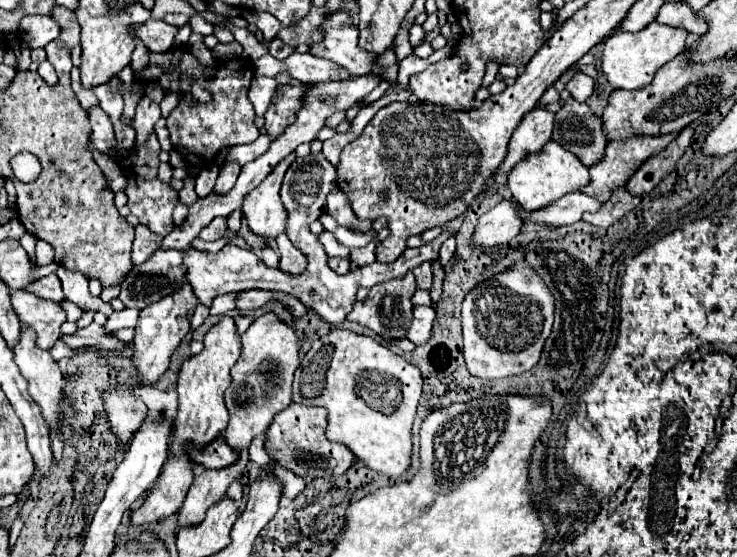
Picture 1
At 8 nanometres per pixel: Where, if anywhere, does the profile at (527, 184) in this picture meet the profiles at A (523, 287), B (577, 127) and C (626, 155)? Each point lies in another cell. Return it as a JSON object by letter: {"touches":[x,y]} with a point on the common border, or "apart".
{"A":"apart","B":{"touches":[569,151]},"C":{"touches":[588,181]}}

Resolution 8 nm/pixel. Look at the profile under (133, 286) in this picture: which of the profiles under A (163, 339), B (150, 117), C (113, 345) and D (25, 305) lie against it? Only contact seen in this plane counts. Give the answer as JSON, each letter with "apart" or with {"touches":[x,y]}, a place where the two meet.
{"A":{"touches":[163,296]},"B":"apart","C":"apart","D":"apart"}

